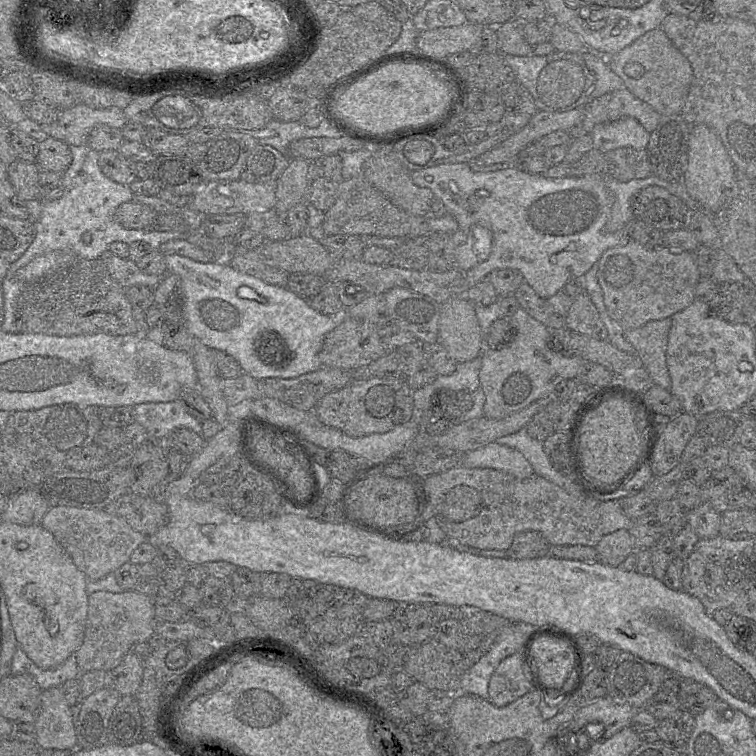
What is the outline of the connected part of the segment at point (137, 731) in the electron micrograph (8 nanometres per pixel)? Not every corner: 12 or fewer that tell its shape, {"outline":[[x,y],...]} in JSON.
{"outline":[[121,696],[108,725],[107,742],[143,741],[135,696]]}

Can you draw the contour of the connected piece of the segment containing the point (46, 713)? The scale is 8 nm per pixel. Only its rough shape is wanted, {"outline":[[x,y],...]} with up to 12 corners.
{"outline":[[60,687],[42,691],[33,724],[40,749],[77,748]]}

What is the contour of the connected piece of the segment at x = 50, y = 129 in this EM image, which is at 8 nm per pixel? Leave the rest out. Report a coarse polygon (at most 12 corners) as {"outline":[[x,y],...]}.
{"outline":[[83,103],[60,109],[42,125],[49,137],[69,146],[87,144],[99,125],[122,129],[123,109]]}

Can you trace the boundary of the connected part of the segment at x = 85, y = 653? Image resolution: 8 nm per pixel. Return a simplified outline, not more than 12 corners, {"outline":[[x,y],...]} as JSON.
{"outline":[[90,594],[81,673],[118,666],[156,633],[154,597]]}

